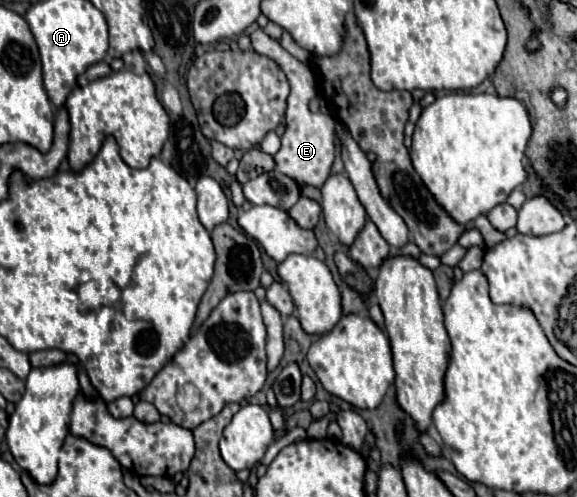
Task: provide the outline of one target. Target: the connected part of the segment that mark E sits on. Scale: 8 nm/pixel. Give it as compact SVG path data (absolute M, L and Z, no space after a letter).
M264 29L252 31L250 39L252 39L252 47L258 53L262 53L266 57L272 57L286 71L286 77L288 77L290 87L292 87L290 97L288 97L288 109L286 109L286 133L282 135L280 151L274 155L276 169L282 171L284 175L292 177L300 185L322 187L322 183L328 179L328 173L330 173L330 167L332 167L332 161L334 161L336 121L326 113L312 113L308 109L308 101L312 97L316 97L314 75L312 75L308 65L304 65L302 61L292 57L288 51L284 51L282 45L276 39L272 39L270 35L264 33Z

